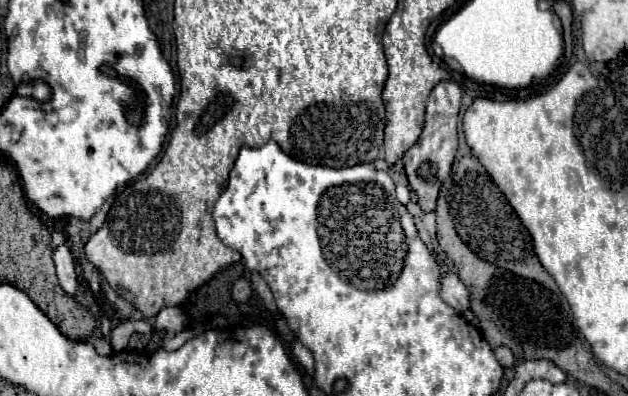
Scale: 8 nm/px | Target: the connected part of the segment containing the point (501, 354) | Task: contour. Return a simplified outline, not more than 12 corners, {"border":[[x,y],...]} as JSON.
{"border":[[505,346],[495,350],[495,358],[503,368],[515,364],[513,352]]}

